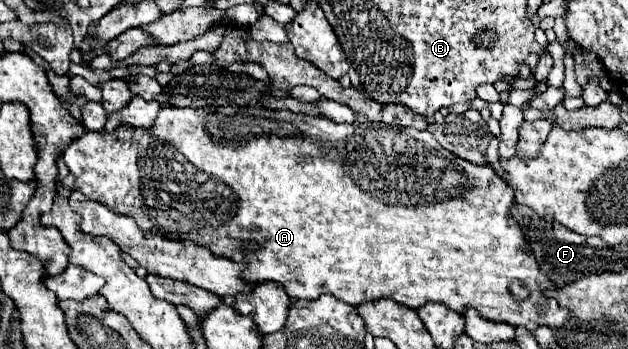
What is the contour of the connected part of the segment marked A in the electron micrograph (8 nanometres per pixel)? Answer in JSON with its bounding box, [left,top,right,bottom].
[60,106,572,332]

